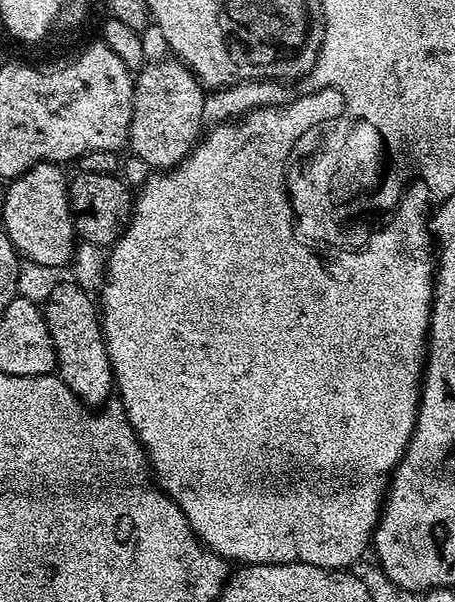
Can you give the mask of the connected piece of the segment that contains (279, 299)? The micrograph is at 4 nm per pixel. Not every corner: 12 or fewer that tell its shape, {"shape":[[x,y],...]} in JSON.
{"shape":[[337,93],[136,190],[101,331],[212,553],[348,570],[417,425],[425,189],[289,233]]}

